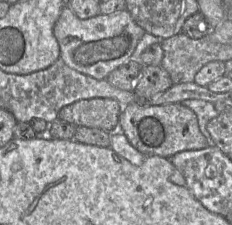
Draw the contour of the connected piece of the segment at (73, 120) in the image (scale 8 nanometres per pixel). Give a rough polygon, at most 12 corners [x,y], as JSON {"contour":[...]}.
{"contour":[[110,98],[83,99],[58,118],[112,133],[123,107]]}

